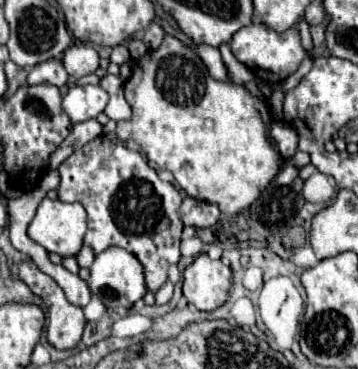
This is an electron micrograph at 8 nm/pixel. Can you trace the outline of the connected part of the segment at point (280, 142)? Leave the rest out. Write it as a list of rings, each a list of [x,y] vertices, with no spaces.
[[[274,122],[270,128],[270,138],[274,140],[280,156],[284,160],[290,160],[296,154],[296,142],[298,142],[298,134],[294,128],[290,128],[284,122]]]

